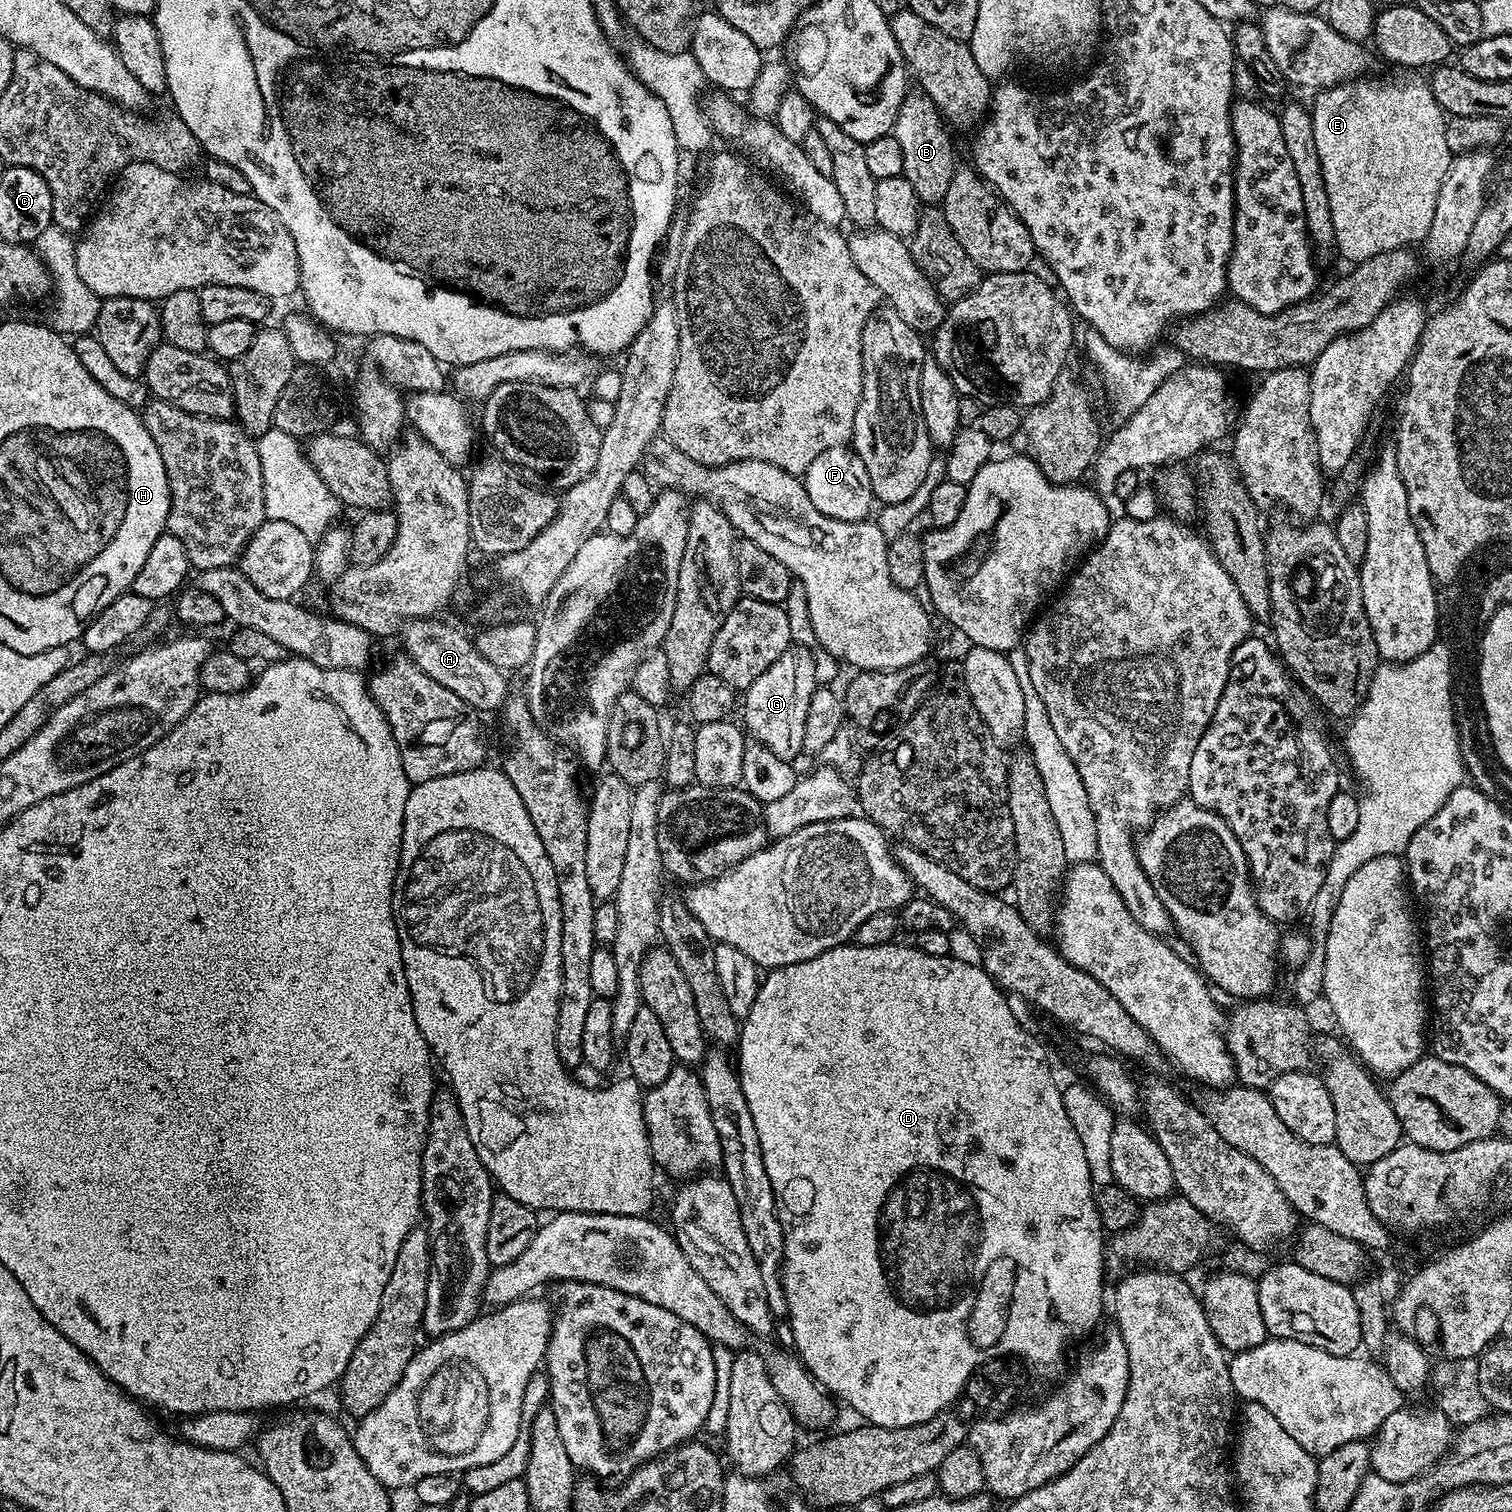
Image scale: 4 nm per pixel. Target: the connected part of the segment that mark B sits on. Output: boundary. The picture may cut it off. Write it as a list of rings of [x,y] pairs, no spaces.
[[[919,90],[909,91],[904,97],[896,120],[892,123],[890,134],[898,138],[898,146],[902,149],[903,175],[910,186],[914,186],[914,194],[928,206],[936,206],[943,201],[946,186],[958,167],[957,161],[952,161],[952,140],[947,131],[946,121],[934,102]]]

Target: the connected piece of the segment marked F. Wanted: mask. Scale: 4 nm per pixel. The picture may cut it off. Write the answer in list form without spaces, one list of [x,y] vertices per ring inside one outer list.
[[[831,447],[823,451],[803,473],[802,483],[814,508],[826,517],[836,521],[850,521],[853,518],[867,519],[871,515],[874,497],[870,478],[862,458],[851,447]]]

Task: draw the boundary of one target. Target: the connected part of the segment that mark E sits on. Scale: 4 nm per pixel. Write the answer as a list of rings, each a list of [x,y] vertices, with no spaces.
[[[1369,78],[1349,80],[1346,84],[1336,84],[1327,90],[1315,93],[1316,101],[1310,104],[1313,120],[1314,141],[1318,148],[1318,159],[1321,163],[1322,178],[1325,179],[1326,195],[1330,200],[1330,214],[1333,215],[1334,248],[1341,252],[1346,259],[1358,265],[1363,260],[1374,258],[1374,254],[1382,254],[1390,250],[1408,248],[1419,245],[1428,239],[1430,222],[1434,222],[1434,202],[1438,202],[1438,190],[1442,186],[1442,178],[1446,178],[1448,168],[1452,165],[1454,155],[1447,145],[1446,113],[1438,106],[1432,97],[1431,87],[1424,84],[1375,84]]]

